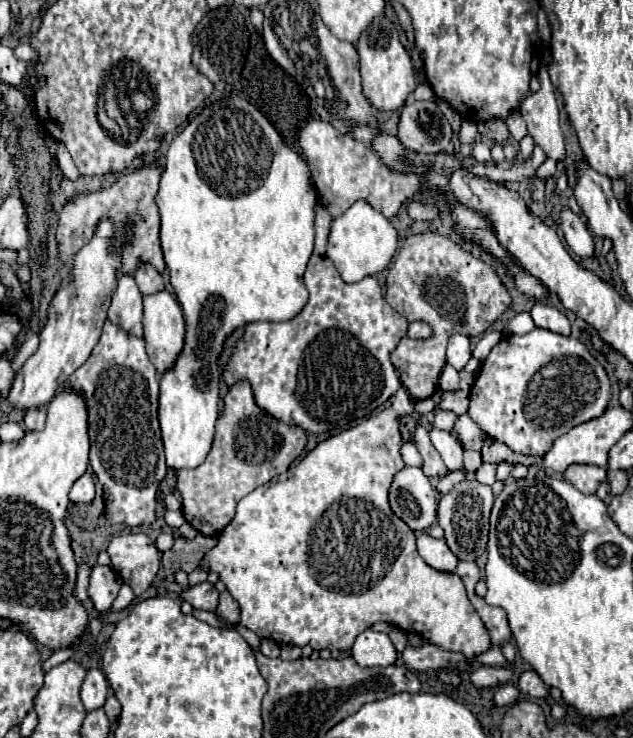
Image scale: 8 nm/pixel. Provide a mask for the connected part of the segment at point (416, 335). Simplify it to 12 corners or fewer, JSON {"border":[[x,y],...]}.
{"border":[[424,322],[409,324],[407,336],[425,339],[431,336],[431,328]]}

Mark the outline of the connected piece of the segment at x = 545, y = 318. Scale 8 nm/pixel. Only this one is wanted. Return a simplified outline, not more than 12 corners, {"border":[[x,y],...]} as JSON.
{"border":[[537,302],[529,310],[535,326],[569,336],[571,324],[555,306]]}

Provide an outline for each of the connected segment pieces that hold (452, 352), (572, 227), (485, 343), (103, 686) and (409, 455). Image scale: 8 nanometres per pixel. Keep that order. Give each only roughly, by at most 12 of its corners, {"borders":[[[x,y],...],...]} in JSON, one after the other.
{"borders":[[[451,336],[447,364],[463,370],[471,358],[469,338]],[[561,212],[561,228],[577,256],[595,254],[595,238],[581,216]],[[499,330],[485,334],[473,356],[485,360],[503,338]],[[91,668],[81,686],[87,710],[101,708],[107,698],[107,678]],[[405,442],[401,452],[407,466],[421,468],[421,456],[413,443]]]}

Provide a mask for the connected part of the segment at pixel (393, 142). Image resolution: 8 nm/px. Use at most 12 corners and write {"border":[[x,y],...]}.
{"border":[[377,136],[373,152],[391,170],[405,172],[405,148],[395,136]]}

